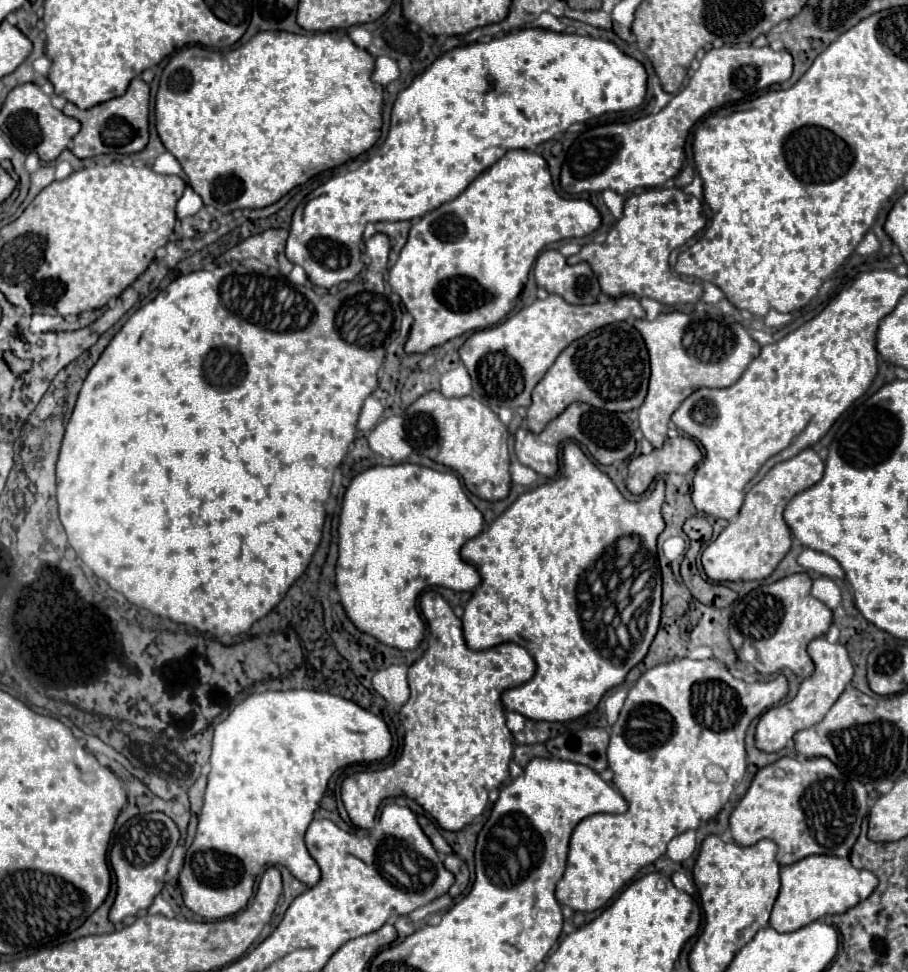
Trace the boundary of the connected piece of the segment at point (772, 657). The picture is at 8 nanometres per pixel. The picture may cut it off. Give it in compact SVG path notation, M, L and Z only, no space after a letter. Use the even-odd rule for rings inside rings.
M792 574L774 584L764 584L734 604L730 618L730 642L740 660L752 664L760 674L774 674L782 668L792 670L800 678L808 678L814 672L814 662L806 652L810 640L824 636L832 624L832 610L810 594L812 580L808 574Z

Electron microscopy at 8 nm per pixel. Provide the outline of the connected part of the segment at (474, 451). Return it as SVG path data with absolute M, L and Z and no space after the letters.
M466 366L446 372L440 380L440 392L426 392L404 412L406 440L410 446L428 456L434 462L440 462L448 468L454 468L462 478L466 488L482 500L502 500L508 496L512 478L510 478L510 454L508 454L508 430L486 404L472 398L472 384Z

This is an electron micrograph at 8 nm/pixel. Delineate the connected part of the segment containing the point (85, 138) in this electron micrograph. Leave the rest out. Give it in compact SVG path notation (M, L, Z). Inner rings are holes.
M134 78L126 90L126 94L98 104L88 110L80 110L74 104L64 106L64 114L70 118L78 118L82 124L80 132L72 138L72 154L78 158L92 158L98 154L134 154L140 152L148 144L148 100L150 88L140 78Z

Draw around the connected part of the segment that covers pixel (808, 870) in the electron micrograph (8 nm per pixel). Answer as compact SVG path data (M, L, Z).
M806 856L800 862L782 866L780 878L780 894L770 916L770 926L778 932L794 932L826 914L842 914L866 900L878 886L878 878L872 872L858 870L848 858L838 856Z

